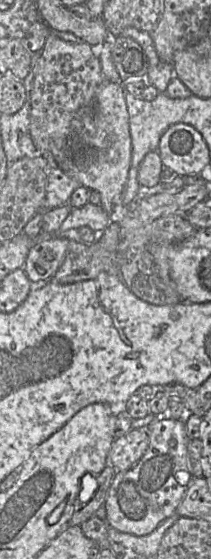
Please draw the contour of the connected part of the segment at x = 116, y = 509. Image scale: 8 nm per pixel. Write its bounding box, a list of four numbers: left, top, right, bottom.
[104,416,193,536]

